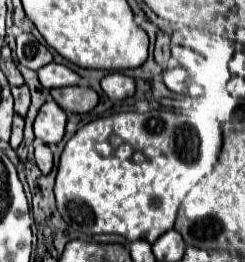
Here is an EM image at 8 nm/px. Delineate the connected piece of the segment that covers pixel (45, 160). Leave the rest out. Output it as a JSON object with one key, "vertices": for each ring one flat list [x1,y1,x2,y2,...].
{"vertices":[[36,142,34,148,36,148,36,164,38,164,40,172,44,176,50,174,50,170,52,170,52,152,50,152,50,148,42,142]]}

